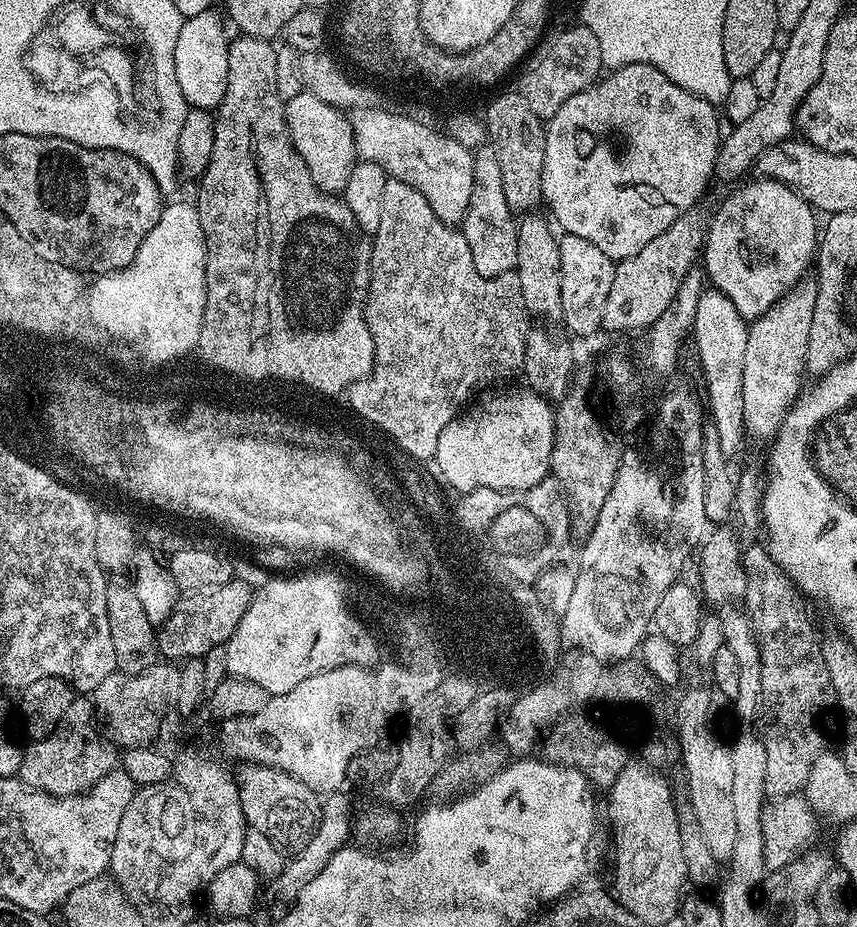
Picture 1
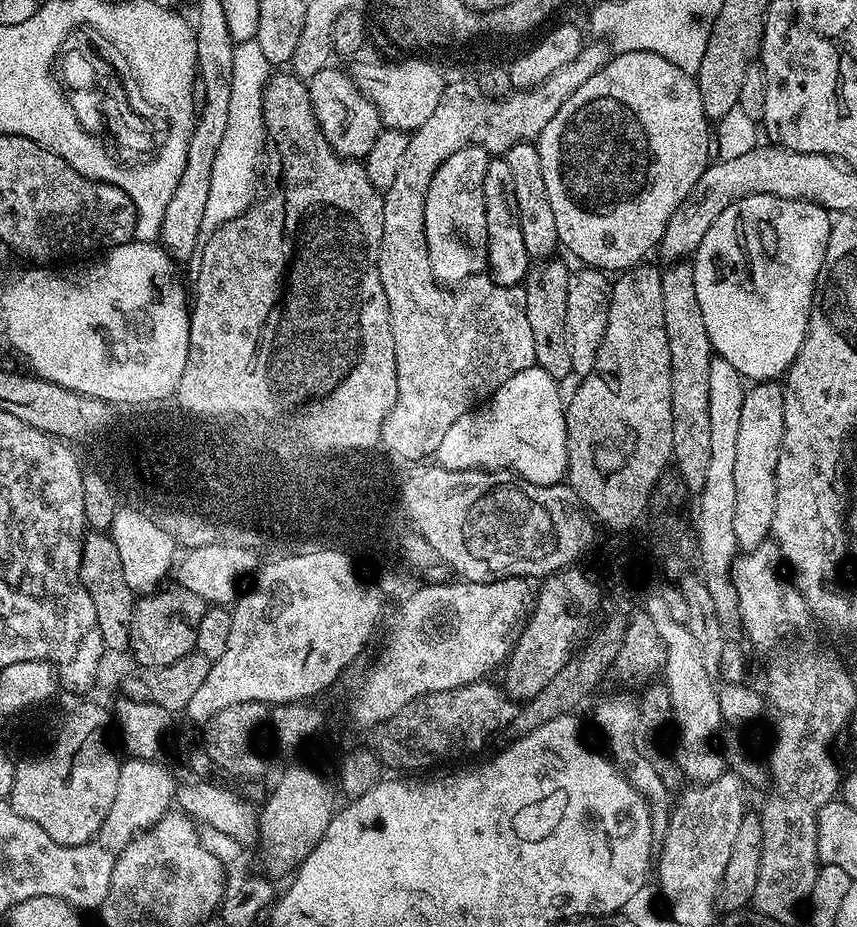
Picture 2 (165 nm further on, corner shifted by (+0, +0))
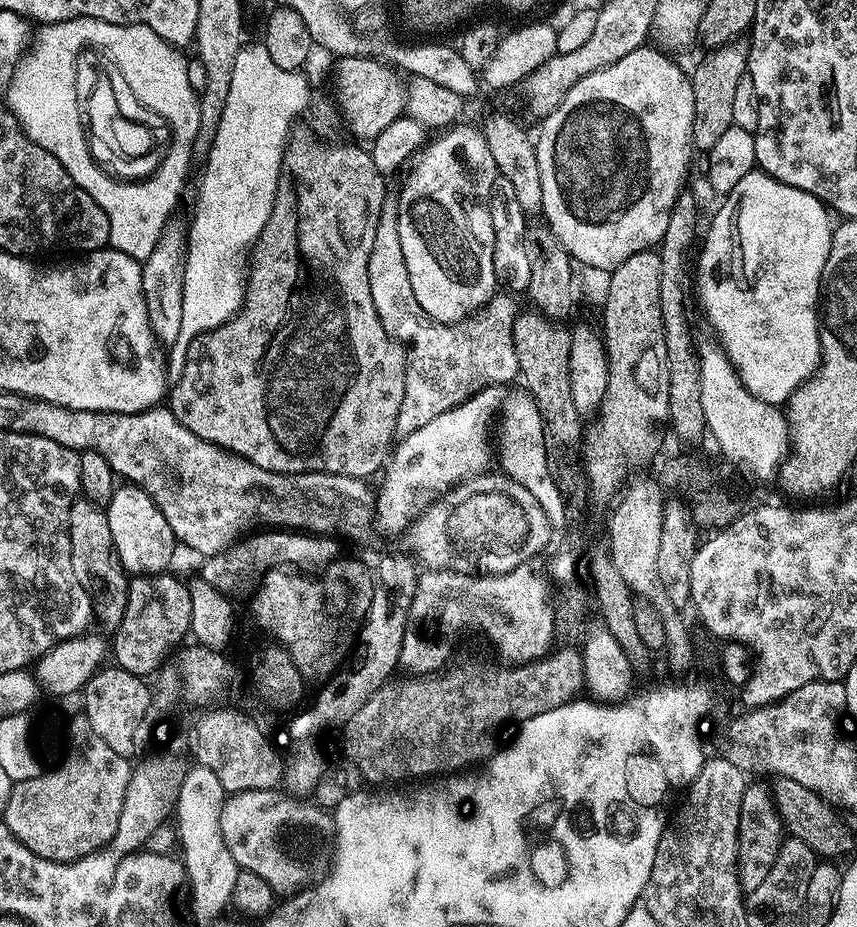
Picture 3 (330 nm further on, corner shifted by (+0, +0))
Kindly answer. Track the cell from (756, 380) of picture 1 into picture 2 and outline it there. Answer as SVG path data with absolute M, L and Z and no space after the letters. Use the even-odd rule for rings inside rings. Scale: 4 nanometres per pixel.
M756 382L744 393L734 462L734 538L744 552L769 539L774 522L774 478L784 433L784 390L776 382Z

